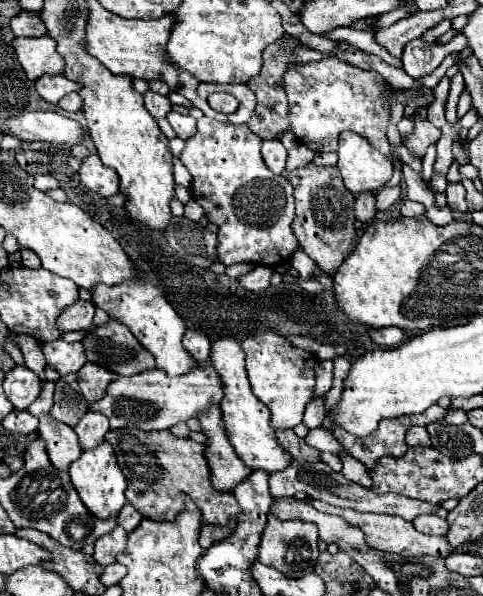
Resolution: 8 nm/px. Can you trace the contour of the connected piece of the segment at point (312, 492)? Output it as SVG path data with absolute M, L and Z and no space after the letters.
M326 462L290 464L288 468L284 468L284 472L270 474L270 494L274 496L274 500L290 498L296 492L306 492L308 498L312 498L312 500L322 500L322 502L328 502L328 504L340 506L340 508L352 508L352 510L376 512L376 514L394 514L394 516L404 518L406 522L412 522L416 516L422 516L422 514L436 514L440 508L436 504L428 504L422 500L408 500L406 496L396 496L396 494L382 494L380 496L368 488L362 488L354 482L348 482L342 474L334 472Z

